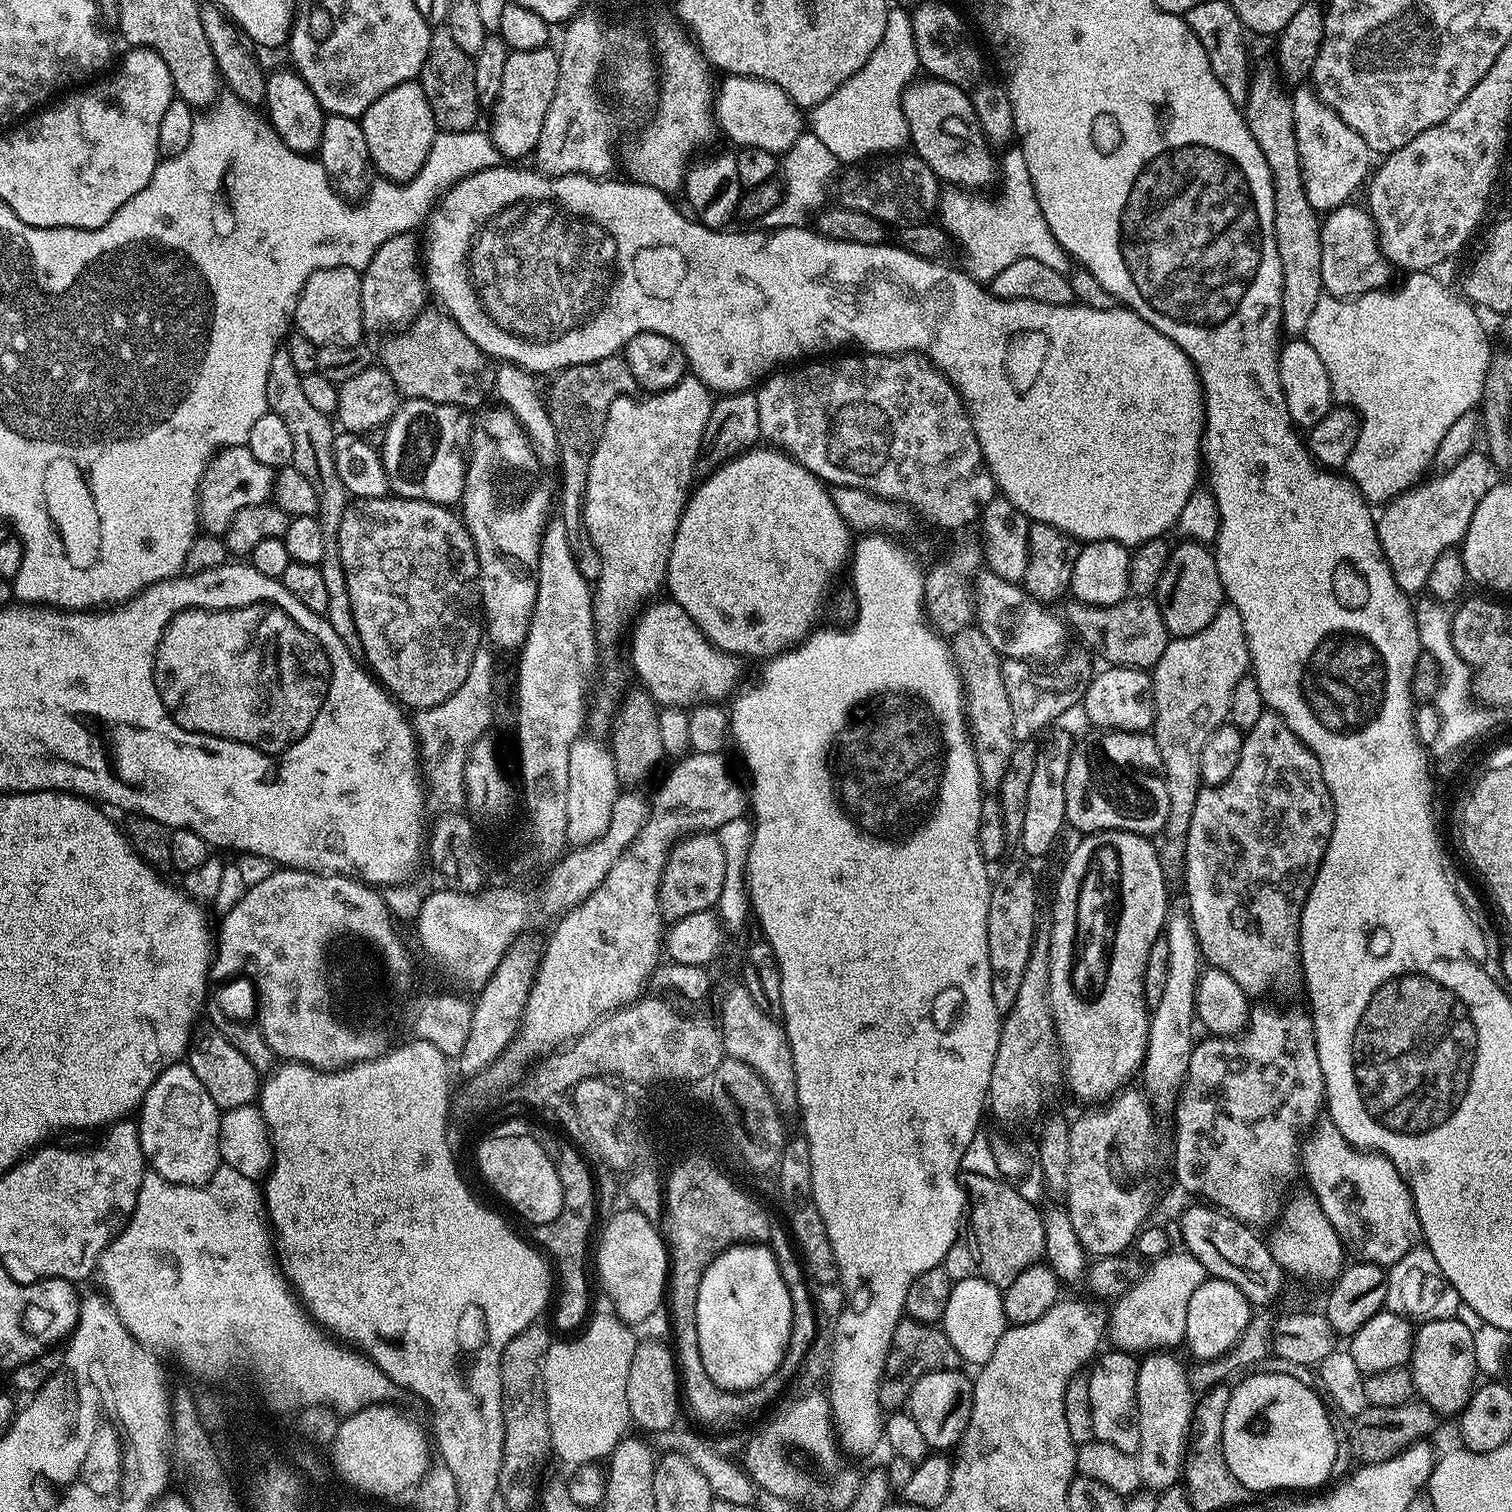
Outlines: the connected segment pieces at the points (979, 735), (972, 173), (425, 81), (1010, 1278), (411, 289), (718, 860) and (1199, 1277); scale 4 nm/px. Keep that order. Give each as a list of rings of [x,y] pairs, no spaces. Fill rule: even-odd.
[[[969,626],[957,632],[951,637],[950,647],[964,681],[966,711],[970,719],[970,730],[974,735],[980,782],[985,789],[996,790],[1010,766],[1014,749],[1010,698],[1006,694],[1000,669],[1002,657],[994,646],[990,646],[990,642],[976,626]]]
[[[924,78],[921,84],[916,83],[909,83],[902,98],[908,139],[911,147],[916,147],[915,155],[922,157],[936,179],[945,185],[984,190],[995,176],[997,179],[998,160],[992,157],[993,145],[980,125],[971,95],[946,80]]]
[[[447,26],[437,27],[430,38],[430,50],[426,54],[426,62],[422,66],[418,83],[426,94],[430,102],[430,110],[434,114],[434,122],[437,129],[442,132],[470,132],[477,127],[476,119],[482,115],[482,109],[476,91],[474,90],[474,66],[473,57],[466,54],[466,50],[458,47],[458,42],[454,42],[454,34],[450,34]]]
[[[976,1171],[959,1173],[960,1186],[964,1190],[964,1219],[942,1266],[954,1282],[966,1278],[985,1279],[1003,1290],[1014,1282],[1014,1278],[1018,1278],[1018,1274],[1022,1274],[1022,1270],[1044,1256],[1044,1217],[1037,1205],[1026,1202],[1026,1198],[1022,1198],[1022,1194],[1018,1194],[1018,1190],[1011,1188],[1003,1179]],[[970,1250],[976,1254],[972,1272],[968,1272]]]
[[[400,232],[394,238],[390,238],[386,242],[382,242],[382,246],[378,246],[378,250],[374,250],[374,258],[370,258],[370,262],[360,272],[360,289],[362,290],[362,318],[364,319],[365,333],[372,334],[372,332],[388,332],[391,328],[398,328],[396,330],[407,330],[415,324],[420,316],[420,313],[425,311],[426,304],[424,304],[424,296],[426,297],[426,278],[422,273],[422,254],[418,249],[418,240],[416,244],[415,235],[412,232]]]
[[[708,830],[693,832],[682,838],[682,846],[678,846],[675,851],[670,866],[664,866],[668,874],[660,876],[658,890],[660,915],[668,922],[686,918],[686,914],[715,909],[722,894],[722,882],[726,878],[726,854],[722,850],[719,835]]]
[[[1169,1250],[1162,1256],[1157,1256],[1151,1261],[1152,1266],[1148,1266],[1147,1270],[1143,1273],[1140,1281],[1126,1294],[1122,1294],[1119,1300],[1115,1301],[1111,1305],[1112,1308],[1112,1320],[1110,1316],[1110,1321],[1108,1328],[1110,1331],[1110,1340],[1112,1340],[1117,1349],[1122,1352],[1131,1352],[1133,1354],[1148,1354],[1153,1350],[1172,1350],[1175,1349],[1175,1344],[1183,1345],[1185,1343],[1184,1335],[1186,1334],[1186,1309],[1190,1306],[1190,1298],[1194,1295],[1194,1290],[1198,1290],[1198,1286],[1202,1286],[1205,1280],[1209,1279],[1208,1271],[1202,1266],[1202,1262],[1198,1262],[1198,1258],[1194,1258],[1188,1253],[1187,1250],[1179,1250],[1180,1252],[1175,1252],[1175,1250]]]

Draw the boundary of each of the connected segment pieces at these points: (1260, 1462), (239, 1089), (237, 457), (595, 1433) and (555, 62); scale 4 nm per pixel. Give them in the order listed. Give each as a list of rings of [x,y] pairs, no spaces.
[[[1287,1370],[1260,1372],[1257,1376],[1246,1377],[1240,1385],[1235,1385],[1232,1388],[1230,1406],[1226,1406],[1226,1422],[1222,1422],[1222,1450],[1226,1454],[1226,1466],[1230,1466],[1230,1474],[1234,1474],[1234,1478],[1238,1478],[1238,1482],[1242,1482],[1242,1486],[1249,1488],[1253,1494],[1276,1492],[1279,1488],[1316,1488],[1319,1484],[1326,1483],[1328,1476],[1333,1475],[1332,1467],[1336,1457],[1336,1441],[1338,1439],[1338,1433],[1332,1429],[1332,1420],[1328,1416],[1331,1416],[1329,1409],[1324,1407],[1315,1391],[1302,1386],[1302,1382],[1298,1382],[1298,1378],[1294,1378]]]
[[[200,1022],[193,1027],[186,1063],[221,1110],[252,1104],[262,1087],[262,1076],[256,1073],[255,1066],[212,1024]]]
[[[246,446],[222,448],[213,455],[200,483],[200,507],[198,520],[209,533],[223,534],[228,529],[234,514],[246,510],[246,506],[265,503],[274,492],[274,468],[254,458]]]
[[[599,1293],[599,1297],[593,1299],[591,1320],[587,1323],[585,1327],[586,1332],[580,1336],[577,1335],[573,1338],[568,1338],[566,1342],[560,1342],[560,1340],[555,1341],[551,1347],[547,1350],[547,1356],[544,1359],[543,1364],[543,1382],[544,1389],[546,1390],[547,1396],[547,1420],[550,1426],[551,1432],[551,1442],[553,1453],[566,1464],[570,1465],[570,1468],[577,1468],[586,1465],[593,1465],[602,1461],[605,1461],[609,1456],[611,1456],[613,1449],[620,1444],[620,1442],[625,1439],[625,1436],[629,1433],[628,1428],[631,1427],[631,1416],[629,1414],[629,1403],[626,1399],[626,1387],[629,1386],[629,1372],[630,1364],[633,1362],[633,1356],[636,1353],[636,1345],[638,1343],[637,1337],[634,1338],[629,1332],[629,1327],[624,1324],[622,1319],[616,1313],[616,1304],[610,1298],[610,1296],[605,1293]]]
[[[551,47],[547,48],[539,48],[538,50],[522,50],[521,52],[513,52],[509,51],[508,53],[508,61],[506,62],[506,70],[502,73],[502,90],[500,91],[500,97],[496,99],[496,103],[494,105],[494,113],[496,112],[496,117],[492,120],[492,128],[490,127],[490,135],[492,137],[492,141],[498,146],[498,150],[500,151],[501,157],[510,159],[509,161],[516,162],[519,156],[524,156],[527,154],[535,153],[536,151],[536,143],[538,142],[538,138],[542,134],[542,122],[546,122],[546,110],[550,110],[550,102],[554,98],[554,90],[558,86],[558,70],[560,69],[560,57],[557,55],[555,51]]]

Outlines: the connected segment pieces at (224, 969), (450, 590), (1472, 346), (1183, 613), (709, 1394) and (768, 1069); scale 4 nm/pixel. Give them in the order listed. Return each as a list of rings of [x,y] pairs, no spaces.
[[[299,870],[273,871],[266,882],[258,882],[258,886],[247,889],[243,894],[245,896],[225,914],[220,924],[220,937],[215,937],[214,955],[210,961],[211,975],[231,978],[247,974],[250,977],[258,997],[260,1032],[265,1042],[281,1056],[281,1061],[308,1064],[321,1070],[339,1070],[369,1059],[372,1051],[370,1042],[348,1036],[348,1032],[340,1032],[340,1028],[328,1020],[328,1011],[324,1009],[324,982],[320,980],[324,973],[320,969],[320,948],[324,940],[336,932],[336,928],[366,930],[366,935],[374,938],[374,944],[395,945],[394,917],[388,911],[383,895],[375,887],[350,876]]]
[[[399,494],[356,498],[349,503],[348,508],[342,514],[342,522],[335,539],[340,547],[350,606],[354,614],[354,626],[360,635],[362,656],[368,659],[367,667],[374,673],[375,679],[408,710],[426,709],[446,702],[466,680],[474,652],[478,649],[482,639],[482,612],[480,609],[482,597],[478,587],[480,559],[476,557],[476,543],[472,541],[472,535],[468,533],[463,519],[457,513],[455,516],[452,512],[455,511],[451,507],[425,500],[406,500]]]
[[[1431,271],[1412,272],[1407,278],[1409,280],[1397,292],[1372,291],[1364,296],[1357,296],[1356,299],[1340,299],[1327,294],[1321,296],[1318,306],[1314,306],[1314,314],[1310,314],[1310,322],[1306,322],[1303,335],[1303,339],[1308,340],[1310,346],[1321,355],[1322,362],[1325,363],[1329,380],[1332,383],[1333,397],[1341,405],[1355,408],[1360,413],[1358,442],[1348,459],[1346,475],[1372,506],[1395,500],[1400,493],[1407,491],[1421,479],[1419,476],[1427,470],[1428,464],[1430,468],[1435,461],[1438,446],[1442,438],[1446,438],[1450,426],[1454,426],[1454,422],[1458,422],[1462,414],[1473,411],[1481,403],[1484,394],[1484,379],[1487,378],[1488,369],[1494,359],[1492,344],[1488,341],[1488,332],[1480,321],[1479,314],[1481,313],[1459,291],[1451,292]]]
[[[1182,540],[1169,551],[1166,570],[1159,578],[1154,598],[1169,635],[1174,638],[1192,637],[1213,621],[1226,597],[1217,570],[1215,553],[1199,541]]]
[[[787,1235],[775,1237],[771,1245],[772,1252],[776,1255],[776,1261],[780,1264],[780,1273],[786,1282],[786,1290],[790,1294],[792,1303],[792,1325],[790,1326],[790,1338],[788,1348],[784,1352],[782,1362],[766,1382],[762,1382],[754,1390],[756,1400],[748,1400],[743,1392],[731,1392],[725,1388],[719,1388],[710,1374],[706,1374],[706,1366],[702,1366],[702,1354],[698,1344],[692,1344],[692,1340],[684,1340],[684,1344],[674,1344],[674,1355],[678,1361],[678,1372],[682,1377],[682,1396],[692,1407],[692,1412],[708,1428],[716,1432],[724,1432],[727,1428],[736,1428],[739,1424],[748,1424],[788,1383],[799,1373],[803,1362],[803,1355],[807,1348],[814,1342],[816,1334],[817,1308],[812,1299],[811,1290],[808,1288],[809,1277],[806,1275],[803,1263],[798,1255],[797,1249],[790,1243]]]
[[[736,982],[720,1004],[718,1035],[723,1041],[723,1051],[729,1057],[740,1059],[746,1066],[752,1067],[759,1073],[768,1084],[781,1109],[797,1107],[794,1058],[788,1035],[777,1021],[762,1014],[762,1010],[758,1010],[754,998],[750,998],[750,990],[746,990],[743,983]]]

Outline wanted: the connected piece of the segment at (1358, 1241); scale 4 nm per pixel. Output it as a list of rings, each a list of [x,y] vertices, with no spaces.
[[[1327,1127],[1302,1150],[1302,1170],[1312,1183],[1311,1195],[1330,1218],[1330,1226],[1334,1226],[1353,1261],[1397,1264],[1422,1240],[1412,1192],[1385,1156],[1353,1148],[1337,1128]]]

